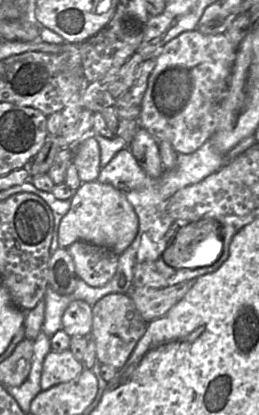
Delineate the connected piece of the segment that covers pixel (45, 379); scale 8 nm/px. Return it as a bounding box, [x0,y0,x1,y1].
[41,349,85,391]

